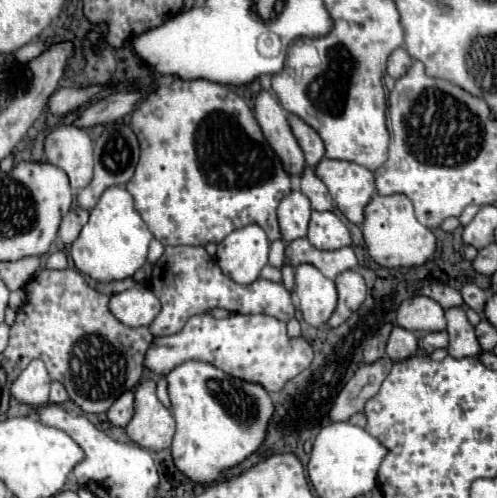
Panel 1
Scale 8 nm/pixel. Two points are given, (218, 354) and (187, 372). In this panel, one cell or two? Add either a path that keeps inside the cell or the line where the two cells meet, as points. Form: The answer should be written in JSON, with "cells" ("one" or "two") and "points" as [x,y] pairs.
{"cells":"two","points":[[166,376],[168,376],[172,369],[182,365],[182,363],[196,360],[205,361],[221,369],[224,373],[232,375],[232,377],[248,381]]}

